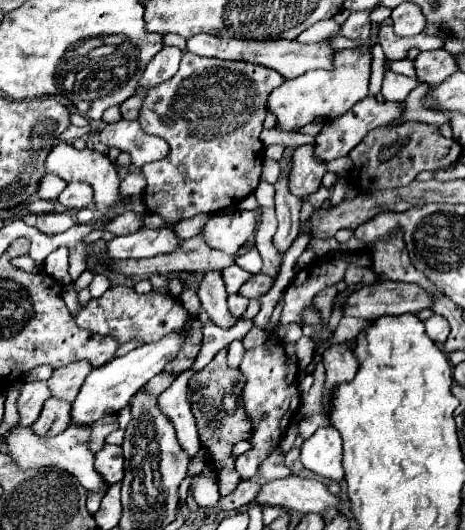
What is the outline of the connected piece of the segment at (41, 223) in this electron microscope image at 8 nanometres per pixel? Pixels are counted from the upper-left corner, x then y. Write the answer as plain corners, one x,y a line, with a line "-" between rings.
47,212
47,214
27,214
23,216
23,220
29,224
29,226
35,226
39,228
41,232
47,232
47,234
59,234
67,228
71,228
75,222
73,218
69,216
69,212

